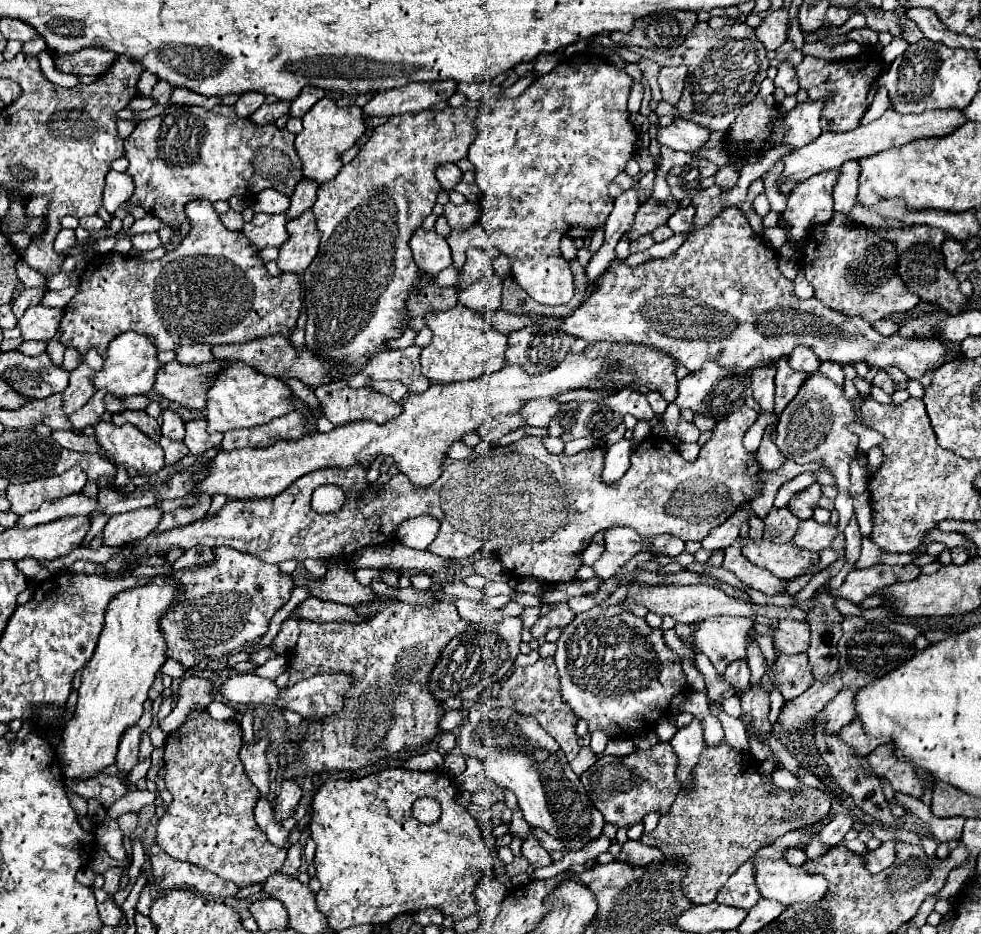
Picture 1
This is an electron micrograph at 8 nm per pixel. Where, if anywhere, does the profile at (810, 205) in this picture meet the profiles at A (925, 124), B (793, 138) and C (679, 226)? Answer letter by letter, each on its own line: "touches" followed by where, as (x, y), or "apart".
A: touches (816, 173)
B: apart
C: apart

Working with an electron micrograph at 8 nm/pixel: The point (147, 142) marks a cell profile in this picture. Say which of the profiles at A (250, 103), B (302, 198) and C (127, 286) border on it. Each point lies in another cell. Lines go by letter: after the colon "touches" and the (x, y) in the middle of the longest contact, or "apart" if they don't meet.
A: touches (238, 115)
B: touches (296, 185)
C: touches (195, 198)

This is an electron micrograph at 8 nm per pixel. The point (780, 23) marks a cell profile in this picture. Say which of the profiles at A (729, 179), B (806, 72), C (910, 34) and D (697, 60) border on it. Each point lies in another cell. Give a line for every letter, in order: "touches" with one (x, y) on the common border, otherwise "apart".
A: apart
B: apart
C: apart
D: touches (760, 41)

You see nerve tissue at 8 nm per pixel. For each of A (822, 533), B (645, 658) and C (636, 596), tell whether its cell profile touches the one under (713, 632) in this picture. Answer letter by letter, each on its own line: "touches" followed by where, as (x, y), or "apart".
A: apart
B: apart
C: touches (722, 614)

